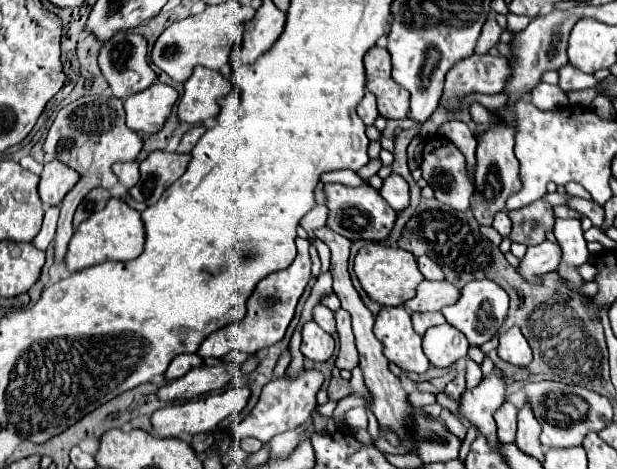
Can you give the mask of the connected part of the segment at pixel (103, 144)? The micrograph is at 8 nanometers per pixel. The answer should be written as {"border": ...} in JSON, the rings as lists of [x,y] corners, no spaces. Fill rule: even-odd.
{"border":[[[85,95],[69,105],[65,105],[63,109],[59,109],[43,151],[47,159],[57,159],[65,165],[69,165],[71,169],[75,169],[81,175],[79,185],[75,185],[75,189],[71,189],[69,195],[65,195],[63,203],[61,203],[61,213],[59,213],[59,221],[57,221],[57,233],[53,239],[55,245],[55,257],[53,263],[55,265],[63,265],[65,263],[65,255],[67,255],[67,245],[73,237],[73,227],[71,227],[71,219],[73,213],[77,209],[77,205],[81,203],[81,199],[95,187],[113,187],[117,183],[117,177],[113,173],[113,163],[123,163],[123,161],[135,161],[139,151],[143,147],[141,137],[135,131],[129,131],[129,127],[125,125],[125,111],[123,111],[123,101],[117,97],[103,97],[103,95]]]}

